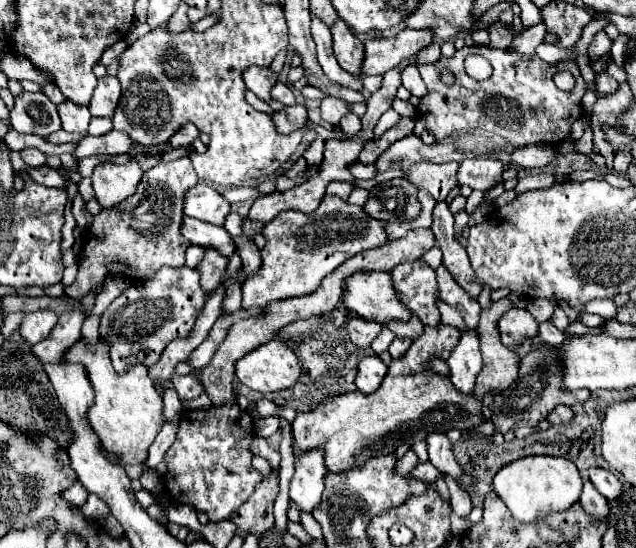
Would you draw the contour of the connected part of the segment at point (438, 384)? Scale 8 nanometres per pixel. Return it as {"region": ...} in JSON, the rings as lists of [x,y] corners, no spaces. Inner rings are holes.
{"region":[[[448,324],[424,326],[424,334],[412,342],[402,360],[392,360],[390,370],[382,386],[374,394],[360,394],[358,390],[328,394],[320,398],[314,410],[298,412],[292,422],[294,454],[302,454],[314,448],[324,448],[324,464],[328,472],[340,474],[352,468],[360,468],[374,456],[386,456],[396,452],[398,446],[412,446],[424,440],[428,434],[448,430],[468,430],[482,422],[482,402],[472,394],[458,394],[450,378],[438,376],[428,370],[428,358],[450,356],[460,339],[460,330]],[[404,380],[410,386],[404,386]]]}

